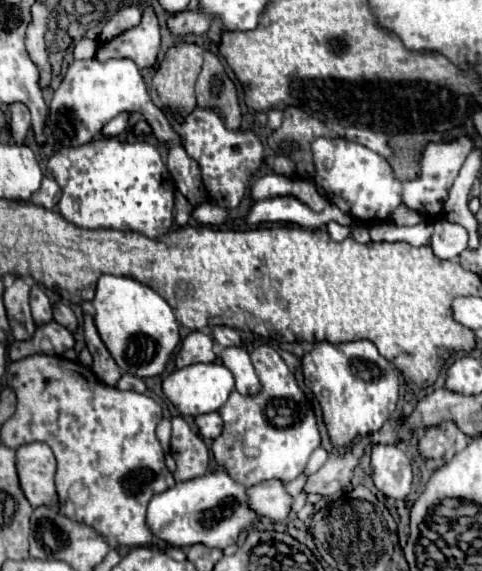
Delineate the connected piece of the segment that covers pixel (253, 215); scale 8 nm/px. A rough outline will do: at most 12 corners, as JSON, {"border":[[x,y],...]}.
{"border":[[293,196],[255,202],[247,224],[291,222],[317,228],[353,218],[329,204],[317,214]]}

